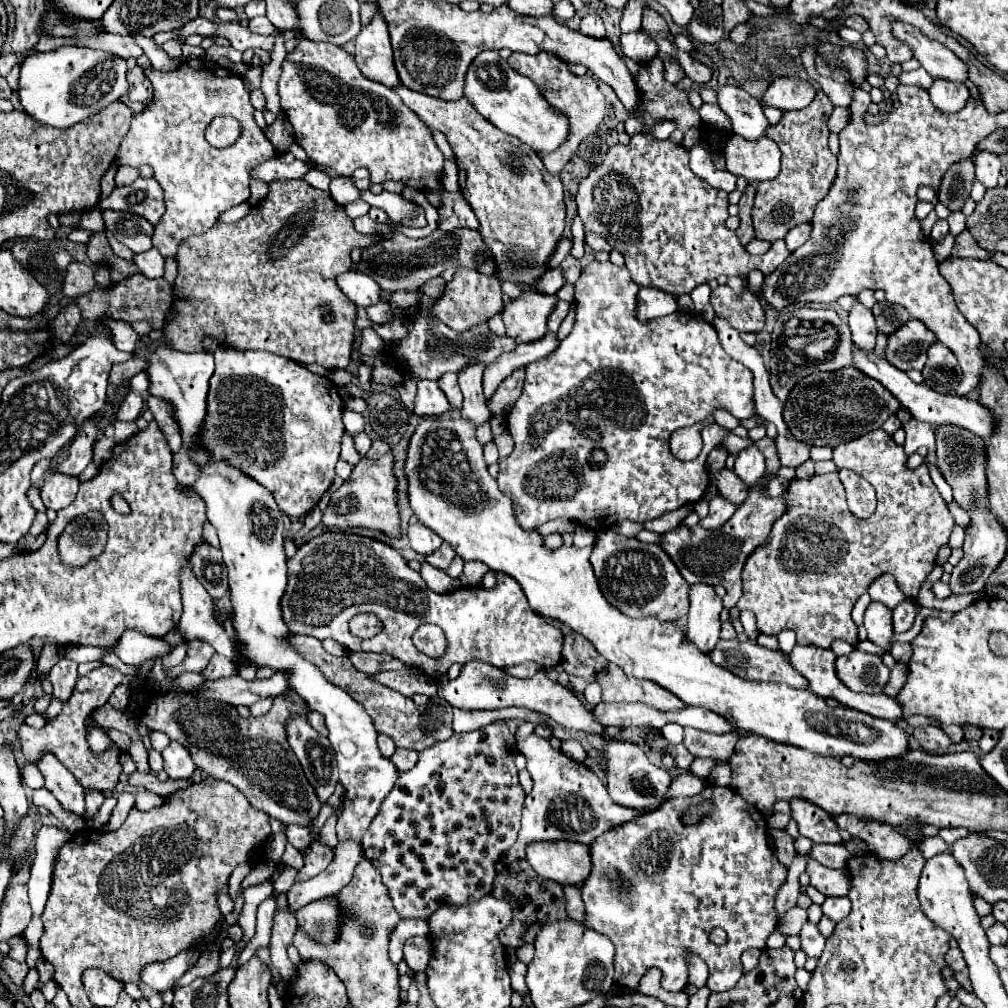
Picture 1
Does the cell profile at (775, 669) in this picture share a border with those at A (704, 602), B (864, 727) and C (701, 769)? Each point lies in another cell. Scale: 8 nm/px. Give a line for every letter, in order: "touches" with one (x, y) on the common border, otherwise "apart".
A: touches (714, 647)
B: touches (754, 680)
C: apart

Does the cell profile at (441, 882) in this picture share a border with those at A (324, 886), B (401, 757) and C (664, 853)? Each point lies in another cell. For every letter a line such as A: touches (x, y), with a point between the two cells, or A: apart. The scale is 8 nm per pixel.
A: touches (362, 849)
B: touches (412, 767)
C: apart

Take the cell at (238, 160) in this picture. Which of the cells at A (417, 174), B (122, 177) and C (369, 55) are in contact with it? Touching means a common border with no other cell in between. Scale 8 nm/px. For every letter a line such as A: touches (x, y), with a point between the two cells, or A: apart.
A: touches (260, 163)
B: touches (129, 165)
C: apart

